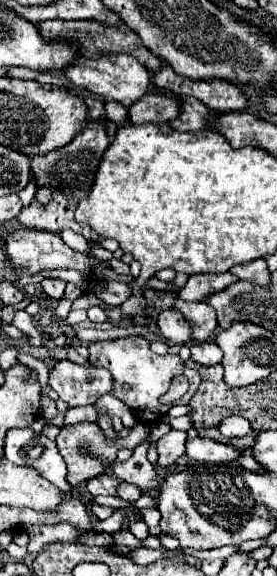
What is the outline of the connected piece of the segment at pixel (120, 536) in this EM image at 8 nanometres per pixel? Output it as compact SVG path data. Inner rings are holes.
M122 529L114 533L112 536L115 544L127 546L132 550L142 546L142 541L134 537L128 529Z

